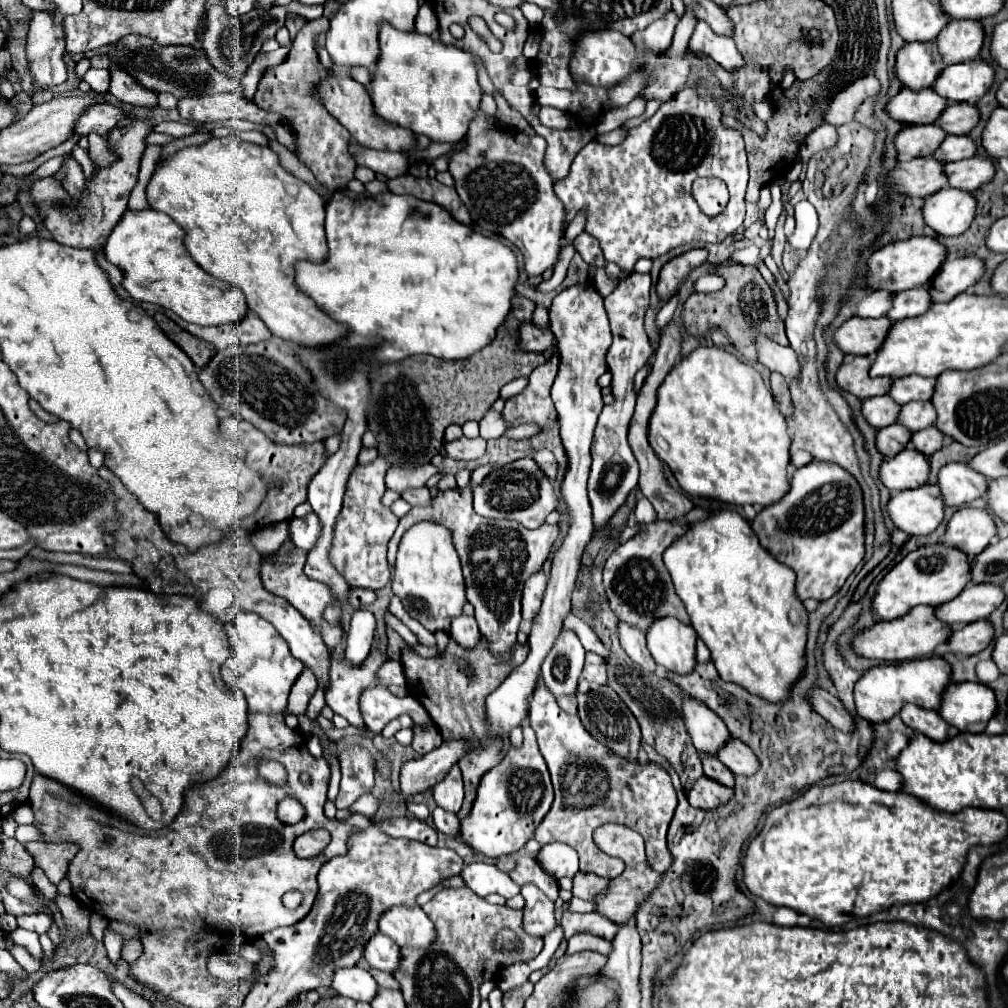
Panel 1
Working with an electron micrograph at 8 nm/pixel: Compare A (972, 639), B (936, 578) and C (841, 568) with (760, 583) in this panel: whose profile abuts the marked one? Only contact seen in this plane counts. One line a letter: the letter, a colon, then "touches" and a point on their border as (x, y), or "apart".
A: apart
B: apart
C: touches (777, 560)

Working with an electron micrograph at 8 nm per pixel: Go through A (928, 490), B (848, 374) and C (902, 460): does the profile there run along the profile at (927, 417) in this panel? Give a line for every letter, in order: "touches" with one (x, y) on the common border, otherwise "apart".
A: apart
B: apart
C: apart

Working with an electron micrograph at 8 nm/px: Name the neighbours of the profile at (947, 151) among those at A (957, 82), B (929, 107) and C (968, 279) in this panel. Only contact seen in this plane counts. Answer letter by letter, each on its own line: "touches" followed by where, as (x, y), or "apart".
A: apart
B: apart
C: apart

